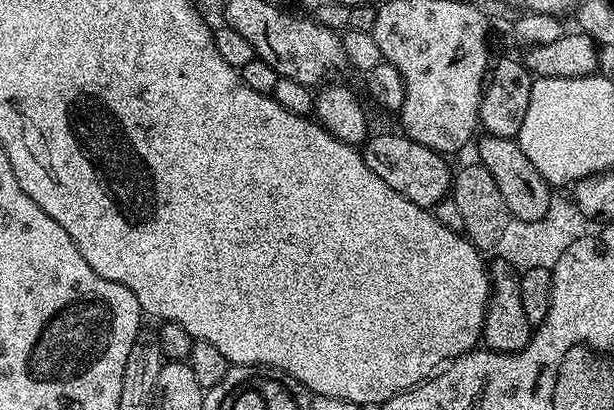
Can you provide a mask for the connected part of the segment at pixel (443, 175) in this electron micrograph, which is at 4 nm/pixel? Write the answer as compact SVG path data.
M373 132L368 140L363 142L362 152L366 167L383 179L389 187L394 187L398 195L410 199L423 209L432 209L440 201L449 196L452 188L453 170L448 170L445 154L436 153L430 147L422 147L414 139L404 136L403 132L376 133Z

